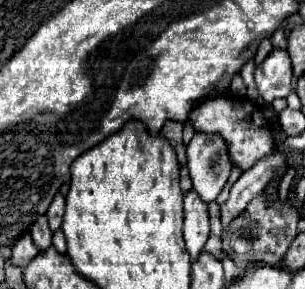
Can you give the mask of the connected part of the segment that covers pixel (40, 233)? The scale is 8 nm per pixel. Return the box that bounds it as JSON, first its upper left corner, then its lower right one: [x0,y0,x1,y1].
[31,216,51,252]

